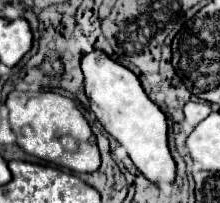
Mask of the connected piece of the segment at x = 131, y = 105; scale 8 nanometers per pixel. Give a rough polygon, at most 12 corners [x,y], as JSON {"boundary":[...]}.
{"boundary":[[99,50],[81,58],[103,128],[155,186],[177,174],[167,118],[137,76]]}

